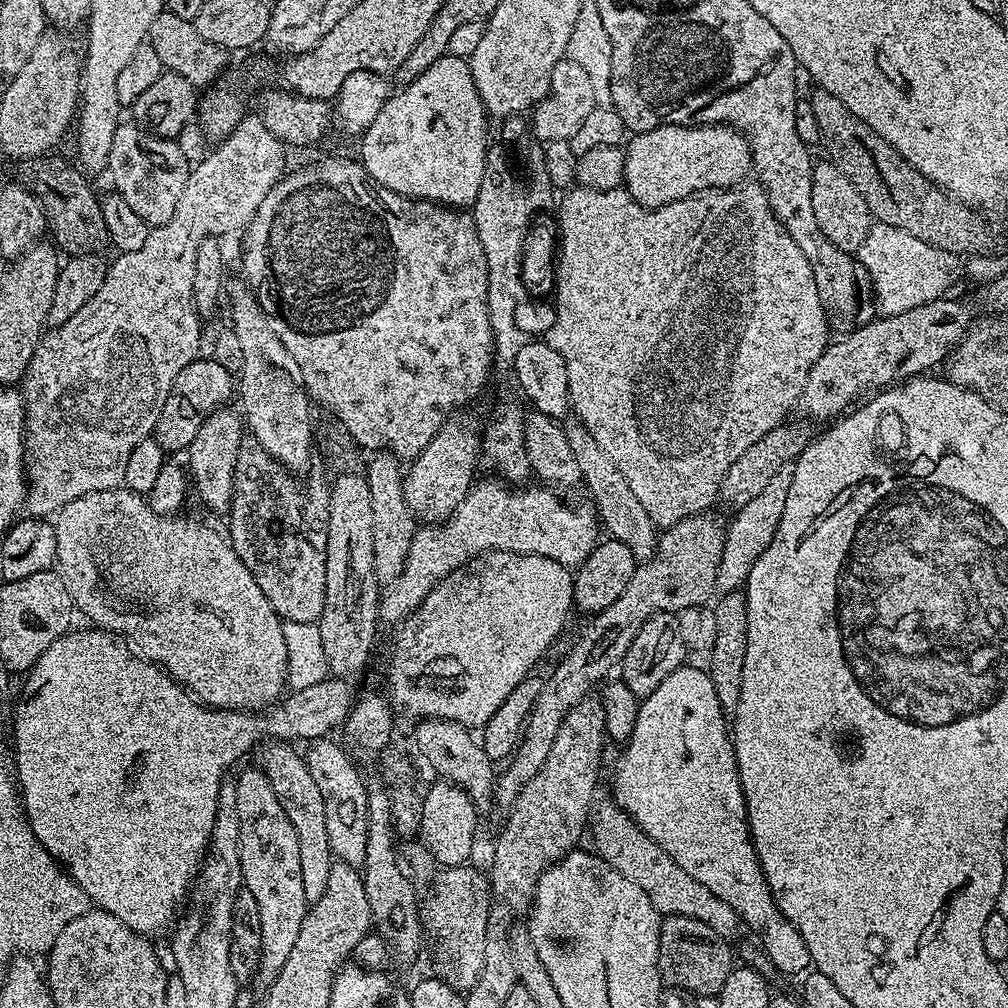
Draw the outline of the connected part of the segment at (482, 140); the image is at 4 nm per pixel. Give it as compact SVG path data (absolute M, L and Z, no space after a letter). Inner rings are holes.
M445 54L405 88L408 88L405 92L397 91L384 101L378 110L378 118L374 118L362 134L359 163L364 165L368 177L381 188L396 192L399 196L430 200L445 206L471 206L478 198L478 190L484 181L484 163L488 160L490 147L490 118L474 86L471 63Z

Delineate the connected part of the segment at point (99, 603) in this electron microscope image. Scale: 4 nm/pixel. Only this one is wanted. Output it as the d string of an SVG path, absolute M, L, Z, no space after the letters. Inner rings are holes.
M123 486L74 498L74 502L70 502L55 513L54 523L58 571L64 577L64 585L68 587L75 611L79 615L81 612L92 623L89 625L95 626L102 632L111 632L113 636L123 640L139 660L148 660L156 667L164 669L177 684L183 686L197 701L205 705L221 710L263 710L281 699L288 678L288 662L280 615L270 606L266 594L262 594L262 586L258 586L254 574L246 570L242 558L238 558L231 543L223 535L220 537L208 524L187 520L184 514L174 516L158 514L141 493L130 492Z

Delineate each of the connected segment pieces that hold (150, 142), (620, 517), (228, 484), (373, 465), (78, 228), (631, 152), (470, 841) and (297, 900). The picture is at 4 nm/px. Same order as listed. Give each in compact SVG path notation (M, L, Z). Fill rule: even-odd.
M135 122L124 123L116 125L114 142L110 142L106 161L106 169L108 168L109 174L112 175L112 184L116 187L113 188L115 195L126 198L130 210L134 210L134 214L138 214L138 218L142 218L149 226L170 222L178 206L178 198L182 198L182 190L186 190L190 165L186 162L186 158L182 158L182 150L178 150L175 140L154 136Z
M568 418L563 421L562 427L566 434L566 442L570 442L570 450L574 450L574 459L578 461L578 470L583 487L588 487L588 492L592 495L591 503L594 511L609 537L622 546L628 547L630 554L634 554L637 562L648 560L656 553L656 541L658 539L658 529L652 523L650 514L646 514L646 506L638 502L634 490L630 490L630 482L618 470L618 465L594 442L594 438L584 429L581 420Z
M217 410L204 420L202 426L194 436L194 442L188 449L189 460L186 460L191 481L201 500L216 512L227 513L231 509L233 498L233 478L237 468L237 458L240 456L244 446L242 434L244 435L244 424L239 415L234 416L225 410Z
M387 450L373 451L371 456L372 461L369 459L366 464L366 475L370 486L370 507L374 513L374 566L376 567L376 577L380 579L381 585L387 586L392 583L394 578L398 578L398 574L406 562L406 554L410 554L410 542L416 533L418 524L412 511L406 506L400 457Z
M36 158L25 163L23 179L31 188L40 209L44 211L47 231L52 232L51 239L61 253L79 256L91 253L95 244L105 239L104 215L100 209L101 201L96 200L96 192L84 181L84 176L76 168L71 168L64 160L48 160L52 158Z
M659 124L654 130L635 133L631 139L624 148L622 184L638 203L647 208L666 206L696 192L704 192L707 188L732 188L735 184L745 183L752 172L752 151L748 140L743 132L737 132L726 124L697 124L695 128L681 124Z
M436 780L422 796L422 814L418 829L427 855L441 867L463 867L473 850L476 840L476 826L478 824L478 808L469 798L467 792L462 791L456 784L445 780Z
M259 767L246 769L240 777L235 777L234 783L238 794L243 887L248 888L250 894L254 894L258 901L258 914L262 921L262 958L258 980L262 985L269 986L278 978L282 966L286 966L286 958L290 958L290 950L294 950L294 942L298 942L298 930L302 930L302 922L310 907L306 890L302 890L302 866L298 863L298 834L294 834L294 826L290 826L290 818L286 818L286 810L282 810L278 794L270 790L270 778L266 778L266 774L261 772Z

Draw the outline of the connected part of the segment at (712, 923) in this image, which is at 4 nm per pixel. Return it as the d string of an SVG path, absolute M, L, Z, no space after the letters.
M611 807L602 809L600 821L596 825L593 823L590 828L590 836L596 839L594 848L598 855L610 866L614 866L618 874L630 878L630 882L634 882L634 886L638 886L638 890L650 898L657 912L664 916L686 915L687 918L696 918L703 925L710 926L715 934L729 942L735 941L740 928L742 932L742 921L734 906L722 902L718 894L710 894L702 882L690 878L690 874L686 874L686 870L682 870L682 866L678 866L678 862L674 862L674 858L670 858L662 846L655 844L623 808Z

